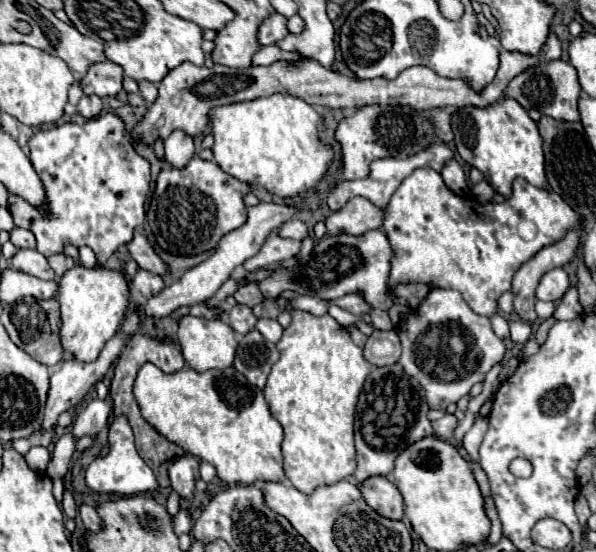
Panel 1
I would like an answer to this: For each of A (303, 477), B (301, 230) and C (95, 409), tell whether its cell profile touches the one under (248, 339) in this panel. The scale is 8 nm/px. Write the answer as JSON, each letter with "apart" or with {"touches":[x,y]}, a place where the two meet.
{"A":{"touches":[272,365]},"B":"apart","C":"apart"}

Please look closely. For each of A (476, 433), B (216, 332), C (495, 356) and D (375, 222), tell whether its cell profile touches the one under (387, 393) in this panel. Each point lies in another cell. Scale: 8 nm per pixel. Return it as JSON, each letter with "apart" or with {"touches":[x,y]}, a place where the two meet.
{"A":"apart","B":"apart","C":{"touches":[418,382]},"D":"apart"}

